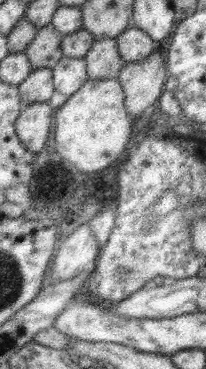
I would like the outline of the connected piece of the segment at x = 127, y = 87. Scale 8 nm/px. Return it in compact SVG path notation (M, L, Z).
M158 48L139 61L125 62L116 80L122 86L124 108L130 117L138 117L153 107L162 94L168 76Z

